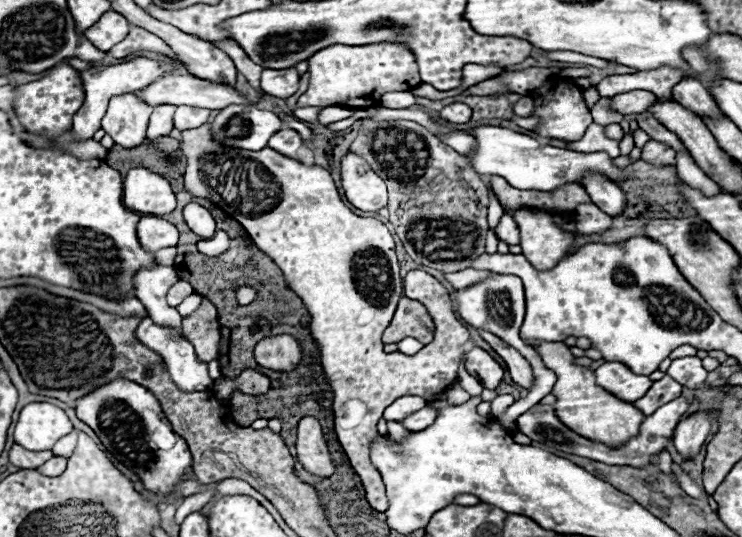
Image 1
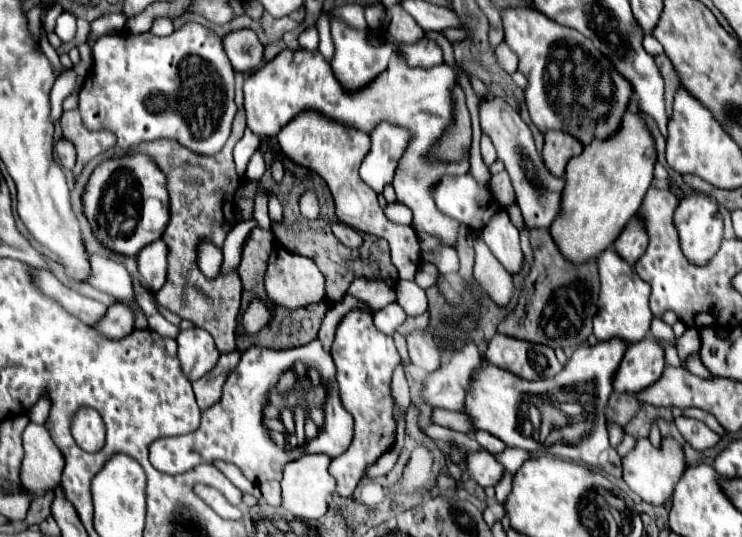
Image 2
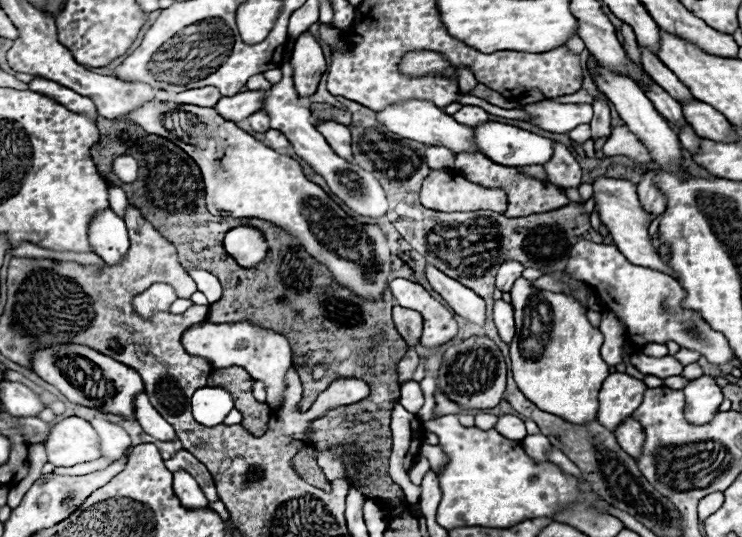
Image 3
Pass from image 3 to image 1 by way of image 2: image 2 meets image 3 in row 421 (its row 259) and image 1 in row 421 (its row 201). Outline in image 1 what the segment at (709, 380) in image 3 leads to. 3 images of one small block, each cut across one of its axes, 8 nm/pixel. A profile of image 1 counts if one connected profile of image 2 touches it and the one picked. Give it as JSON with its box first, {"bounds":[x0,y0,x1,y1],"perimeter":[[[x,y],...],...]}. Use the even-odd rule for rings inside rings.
{"bounds":[674,410,712,458],"perimeter":[[[710,410],[694,412],[686,420],[680,420],[674,430],[674,446],[684,458],[696,458],[712,428]]]}

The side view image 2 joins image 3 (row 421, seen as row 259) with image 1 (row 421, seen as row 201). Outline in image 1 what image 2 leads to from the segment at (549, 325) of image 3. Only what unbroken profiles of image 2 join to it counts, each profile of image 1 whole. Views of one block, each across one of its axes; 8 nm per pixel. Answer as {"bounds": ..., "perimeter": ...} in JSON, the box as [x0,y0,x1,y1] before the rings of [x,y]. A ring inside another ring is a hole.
{"bounds":[536,342,644,444],"perimeter":[[[540,342],[536,350],[540,352],[544,364],[558,376],[558,382],[552,388],[552,394],[558,398],[554,410],[568,428],[580,432],[580,436],[588,436],[590,440],[600,440],[602,444],[622,444],[622,440],[628,440],[640,432],[640,420],[644,420],[644,414],[632,404],[622,402],[604,388],[596,386],[594,372],[590,368],[576,366],[574,356],[564,342]]]}

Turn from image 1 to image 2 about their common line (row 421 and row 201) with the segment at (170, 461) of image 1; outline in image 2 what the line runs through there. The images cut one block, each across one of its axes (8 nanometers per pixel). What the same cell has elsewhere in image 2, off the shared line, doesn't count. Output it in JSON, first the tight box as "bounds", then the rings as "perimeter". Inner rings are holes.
{"bounds":[82,154,170,256],"perimeter":[[[136,154],[102,162],[84,188],[82,208],[96,240],[104,248],[124,256],[136,256],[144,246],[160,240],[170,220],[164,174],[150,158]]]}

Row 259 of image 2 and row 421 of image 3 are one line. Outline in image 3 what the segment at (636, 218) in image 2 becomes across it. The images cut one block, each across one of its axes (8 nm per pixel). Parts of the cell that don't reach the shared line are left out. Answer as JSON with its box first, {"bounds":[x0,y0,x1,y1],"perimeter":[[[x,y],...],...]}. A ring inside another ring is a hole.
{"bounds":[614,416,644,456],"perimeter":[[[632,416],[626,418],[616,430],[614,430],[614,436],[616,436],[616,442],[632,456],[640,456],[640,448],[644,444],[644,430],[642,430],[642,424],[638,420],[634,420]]]}

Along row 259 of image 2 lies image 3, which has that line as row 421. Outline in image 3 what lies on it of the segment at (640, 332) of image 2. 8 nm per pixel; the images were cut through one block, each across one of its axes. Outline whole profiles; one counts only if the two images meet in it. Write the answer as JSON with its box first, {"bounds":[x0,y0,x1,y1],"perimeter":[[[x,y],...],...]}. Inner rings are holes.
{"bounds":[598,372,646,430],"perimeter":[[[614,372],[610,374],[600,390],[600,410],[598,422],[608,430],[616,430],[642,402],[646,384],[634,376]]]}

